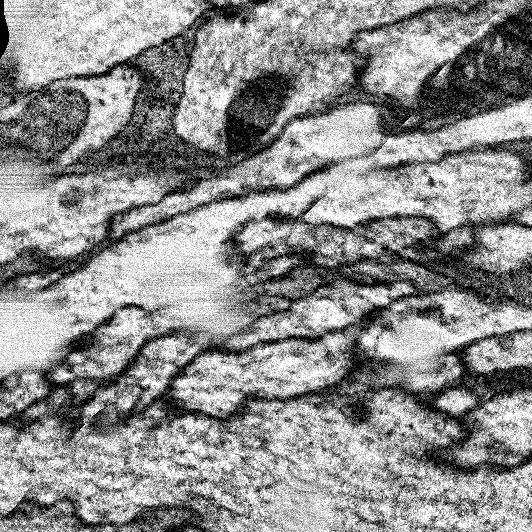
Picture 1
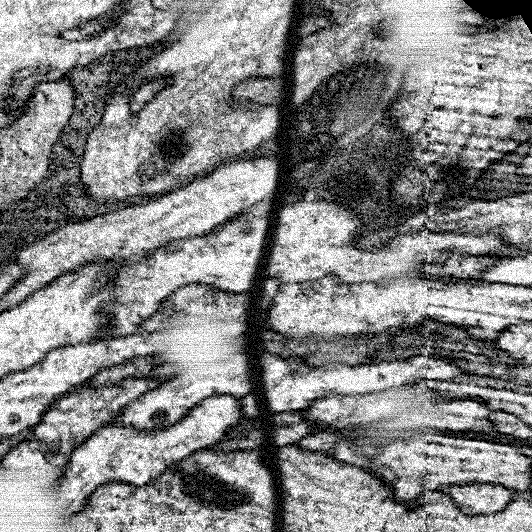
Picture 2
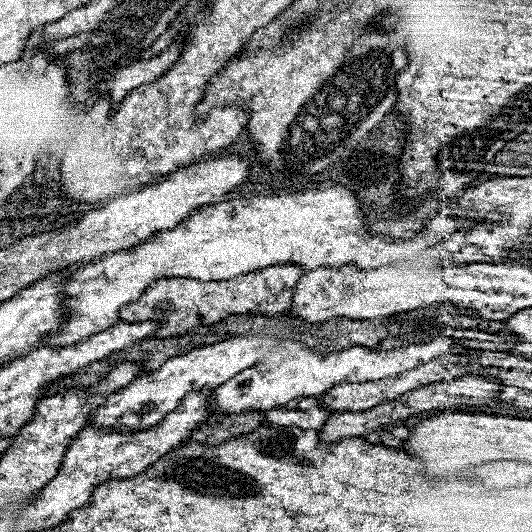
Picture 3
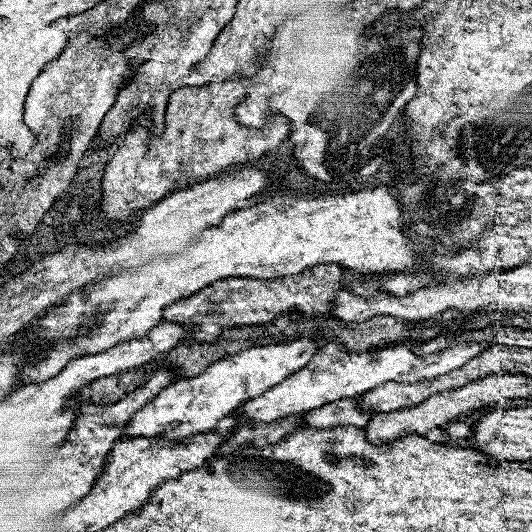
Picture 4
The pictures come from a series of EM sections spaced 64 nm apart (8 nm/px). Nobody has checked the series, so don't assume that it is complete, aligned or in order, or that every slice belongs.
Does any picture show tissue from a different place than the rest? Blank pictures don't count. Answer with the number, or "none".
none

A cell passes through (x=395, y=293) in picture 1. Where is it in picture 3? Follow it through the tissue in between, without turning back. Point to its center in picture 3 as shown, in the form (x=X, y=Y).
(x=145, y=404)

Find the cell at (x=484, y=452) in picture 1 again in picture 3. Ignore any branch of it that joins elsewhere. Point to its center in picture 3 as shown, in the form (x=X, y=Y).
(x=454, y=442)

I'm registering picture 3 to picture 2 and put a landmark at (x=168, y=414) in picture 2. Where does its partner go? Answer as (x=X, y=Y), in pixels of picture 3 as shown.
(x=157, y=404)

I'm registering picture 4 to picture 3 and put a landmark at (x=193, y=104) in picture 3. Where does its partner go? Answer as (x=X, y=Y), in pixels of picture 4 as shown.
(x=243, y=103)

